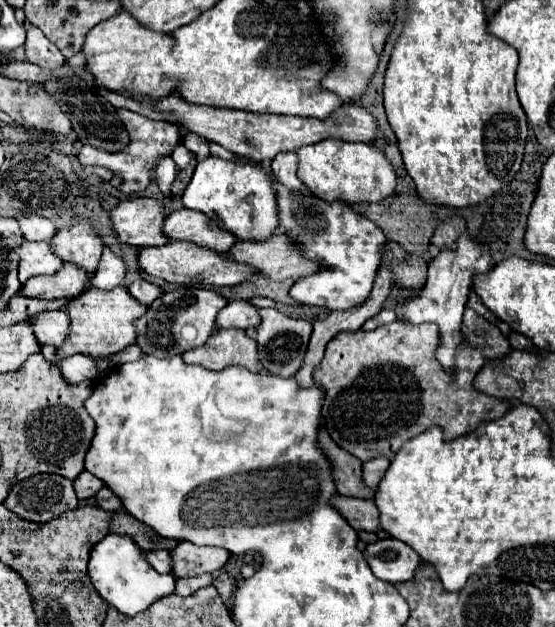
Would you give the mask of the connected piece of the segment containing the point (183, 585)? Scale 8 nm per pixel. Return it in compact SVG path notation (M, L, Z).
M204 574L204 576L194 576L194 578L180 578L176 580L176 594L178 596L190 596L194 594L198 588L202 586L210 586L214 580L210 574Z

